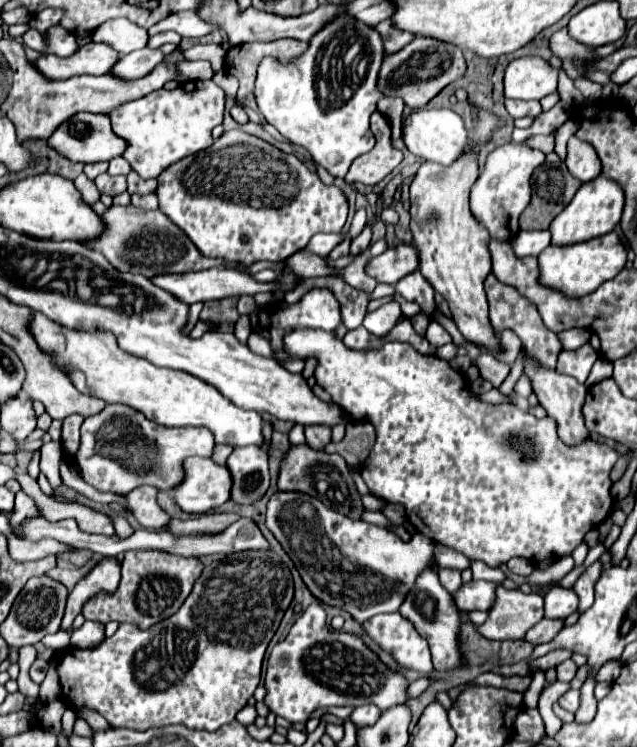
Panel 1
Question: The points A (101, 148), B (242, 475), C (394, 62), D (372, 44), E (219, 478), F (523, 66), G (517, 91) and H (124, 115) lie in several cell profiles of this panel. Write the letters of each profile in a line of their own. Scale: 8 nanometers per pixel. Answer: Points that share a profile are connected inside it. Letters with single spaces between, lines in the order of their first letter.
A
B
C
D
E
F G
H

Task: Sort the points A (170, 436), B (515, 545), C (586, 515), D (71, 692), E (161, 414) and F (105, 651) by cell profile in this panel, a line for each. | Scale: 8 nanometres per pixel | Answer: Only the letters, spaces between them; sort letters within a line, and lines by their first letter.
A
B C
D F
E

